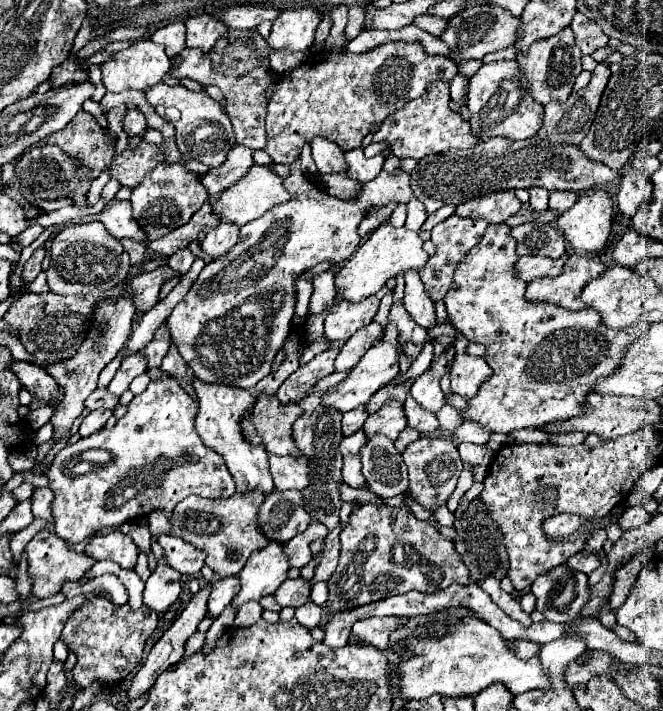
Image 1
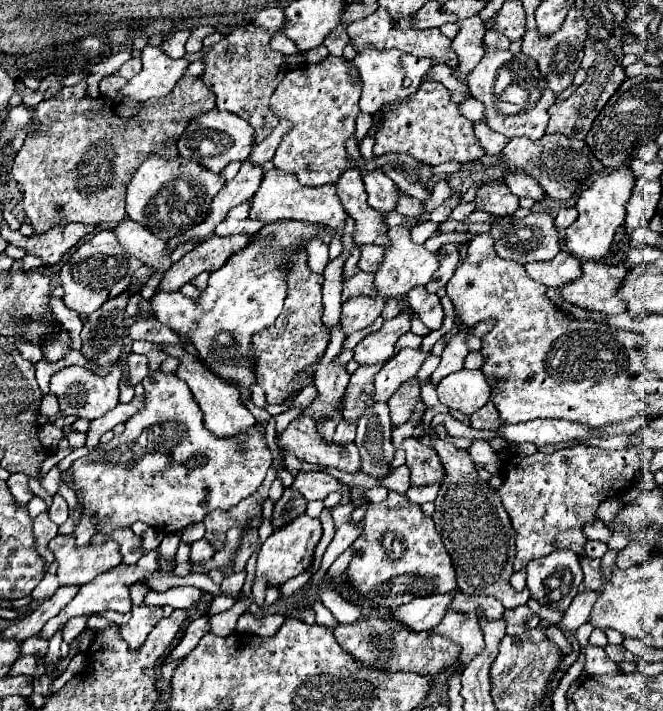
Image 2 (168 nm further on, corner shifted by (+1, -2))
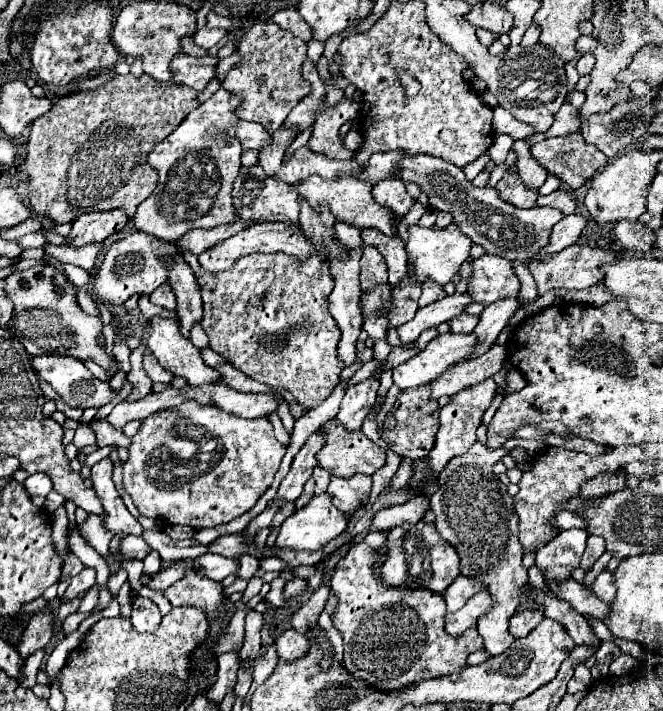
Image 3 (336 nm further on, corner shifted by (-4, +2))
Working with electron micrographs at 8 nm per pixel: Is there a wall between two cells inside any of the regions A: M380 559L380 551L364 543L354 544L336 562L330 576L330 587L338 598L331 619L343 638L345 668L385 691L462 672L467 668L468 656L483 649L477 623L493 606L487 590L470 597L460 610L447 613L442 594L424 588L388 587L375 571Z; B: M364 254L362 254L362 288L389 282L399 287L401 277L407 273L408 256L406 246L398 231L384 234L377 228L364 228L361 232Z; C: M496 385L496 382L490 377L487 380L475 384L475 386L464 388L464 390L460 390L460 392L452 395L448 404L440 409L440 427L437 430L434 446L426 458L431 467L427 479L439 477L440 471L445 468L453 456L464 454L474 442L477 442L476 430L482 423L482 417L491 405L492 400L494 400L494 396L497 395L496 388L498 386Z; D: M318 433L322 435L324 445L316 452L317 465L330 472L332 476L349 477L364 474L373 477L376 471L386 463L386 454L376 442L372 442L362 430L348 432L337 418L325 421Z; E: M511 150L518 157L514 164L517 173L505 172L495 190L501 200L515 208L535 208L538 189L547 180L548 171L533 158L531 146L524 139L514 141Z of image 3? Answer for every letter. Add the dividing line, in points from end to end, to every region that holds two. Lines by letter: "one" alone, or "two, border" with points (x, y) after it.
A: two, border (446, 612), (444, 614), (444, 627), (451, 633), (461, 634), (470, 627), (476, 627)
B: two, border (364, 245), (374, 246), (383, 256), (387, 268), (388, 281)
C: one
D: one
E: two, border (517, 173), (525, 187), (537, 190)

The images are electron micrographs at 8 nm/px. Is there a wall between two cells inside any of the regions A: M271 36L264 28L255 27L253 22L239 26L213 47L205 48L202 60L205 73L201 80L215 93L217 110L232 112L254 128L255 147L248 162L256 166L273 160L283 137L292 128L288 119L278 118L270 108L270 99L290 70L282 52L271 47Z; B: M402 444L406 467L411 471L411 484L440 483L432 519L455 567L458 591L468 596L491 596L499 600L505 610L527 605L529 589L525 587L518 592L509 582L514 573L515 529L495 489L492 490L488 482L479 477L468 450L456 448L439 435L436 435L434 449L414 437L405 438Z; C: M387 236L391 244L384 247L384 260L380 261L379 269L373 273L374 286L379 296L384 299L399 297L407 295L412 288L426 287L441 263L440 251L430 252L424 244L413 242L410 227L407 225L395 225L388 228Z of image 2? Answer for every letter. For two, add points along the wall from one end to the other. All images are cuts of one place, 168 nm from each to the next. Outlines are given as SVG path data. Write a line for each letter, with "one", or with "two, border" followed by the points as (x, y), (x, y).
A: two, border (280, 119), (273, 129), (255, 145)
B: two, border (434, 448), (441, 462), (444, 474), (440, 483)
C: one

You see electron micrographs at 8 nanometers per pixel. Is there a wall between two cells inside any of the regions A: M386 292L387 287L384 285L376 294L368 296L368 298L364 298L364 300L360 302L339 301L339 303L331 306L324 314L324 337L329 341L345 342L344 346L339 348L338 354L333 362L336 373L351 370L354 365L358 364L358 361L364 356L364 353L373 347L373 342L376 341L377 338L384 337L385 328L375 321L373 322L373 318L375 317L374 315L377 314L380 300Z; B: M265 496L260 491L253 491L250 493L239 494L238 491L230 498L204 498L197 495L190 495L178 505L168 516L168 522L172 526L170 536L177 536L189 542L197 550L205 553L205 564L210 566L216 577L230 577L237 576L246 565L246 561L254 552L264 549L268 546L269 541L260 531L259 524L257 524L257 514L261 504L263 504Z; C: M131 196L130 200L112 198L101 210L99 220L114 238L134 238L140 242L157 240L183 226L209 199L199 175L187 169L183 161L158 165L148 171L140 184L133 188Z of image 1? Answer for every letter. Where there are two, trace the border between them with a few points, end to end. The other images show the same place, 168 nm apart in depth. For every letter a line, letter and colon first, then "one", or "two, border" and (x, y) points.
A: two, border (372, 322), (360, 327), (344, 341)
B: one
C: two, border (130, 199), (132, 216), (147, 240)

